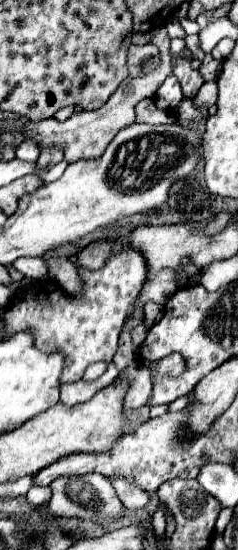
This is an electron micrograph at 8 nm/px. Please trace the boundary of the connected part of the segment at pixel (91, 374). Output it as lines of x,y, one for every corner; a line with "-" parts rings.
97,362
97,364
90,364
83,375
83,379
87,381
97,380
103,372
107,370
107,364
103,364
103,362

